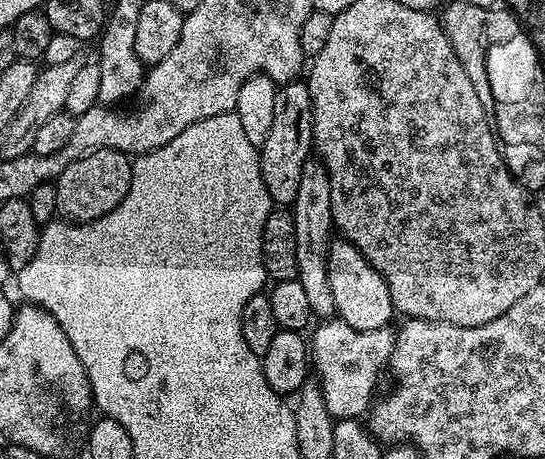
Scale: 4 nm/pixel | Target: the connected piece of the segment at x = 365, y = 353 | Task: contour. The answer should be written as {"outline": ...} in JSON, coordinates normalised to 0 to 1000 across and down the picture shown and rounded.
{"outline":[[[620,688],[587,699],[583,708],[576,712],[578,739],[572,734],[567,745],[567,780],[576,813],[578,806],[585,813],[582,824],[593,845],[596,880],[617,915],[664,913],[690,865],[688,839],[695,832],[695,813],[712,804],[727,721],[717,710],[701,710],[684,723],[662,723],[655,715],[640,715],[640,706],[628,702]]]}

